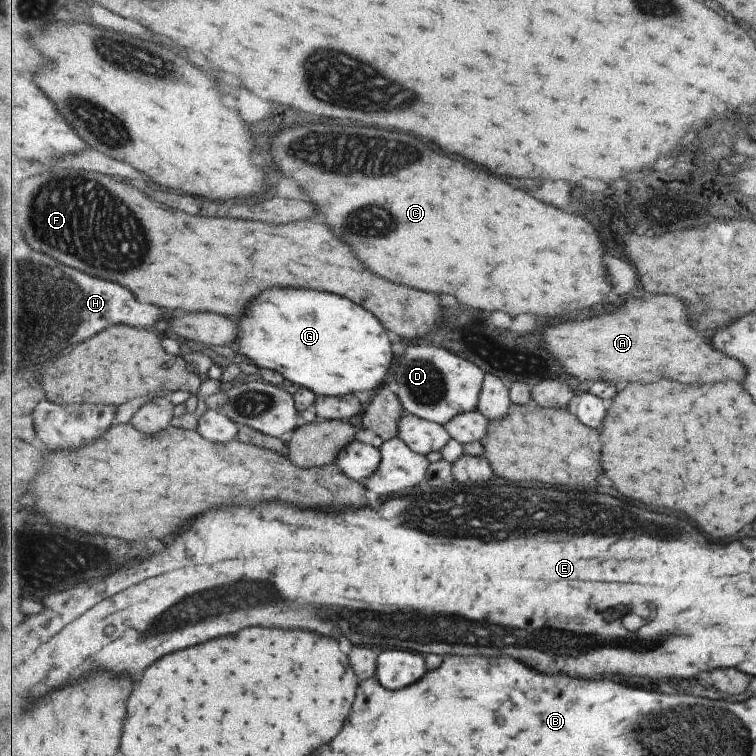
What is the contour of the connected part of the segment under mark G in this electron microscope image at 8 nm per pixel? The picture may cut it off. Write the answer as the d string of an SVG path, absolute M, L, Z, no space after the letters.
M273 288L263 292L253 308L236 321L239 324L239 340L228 345L231 349L251 360L257 367L281 373L291 383L310 388L318 396L371 392L386 384L387 376L391 375L395 358L389 332L375 314L363 306L357 306L349 298L317 290Z

